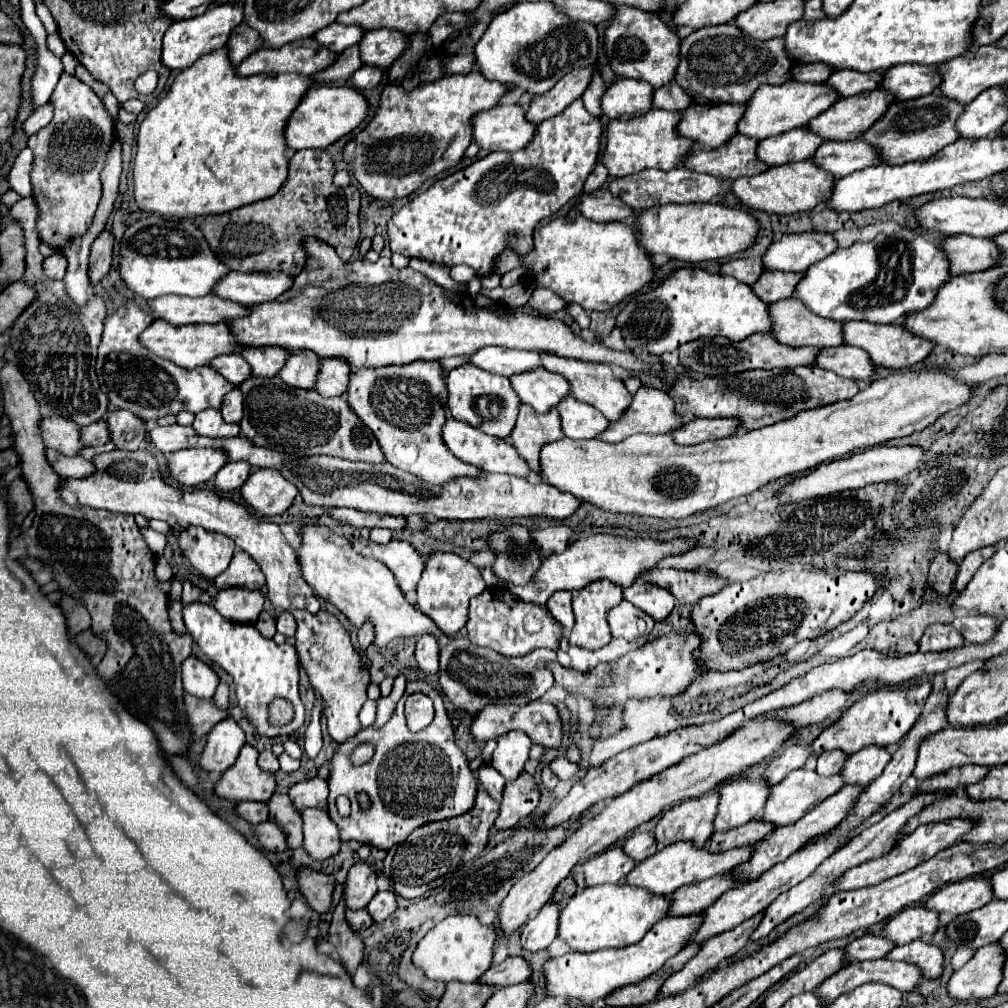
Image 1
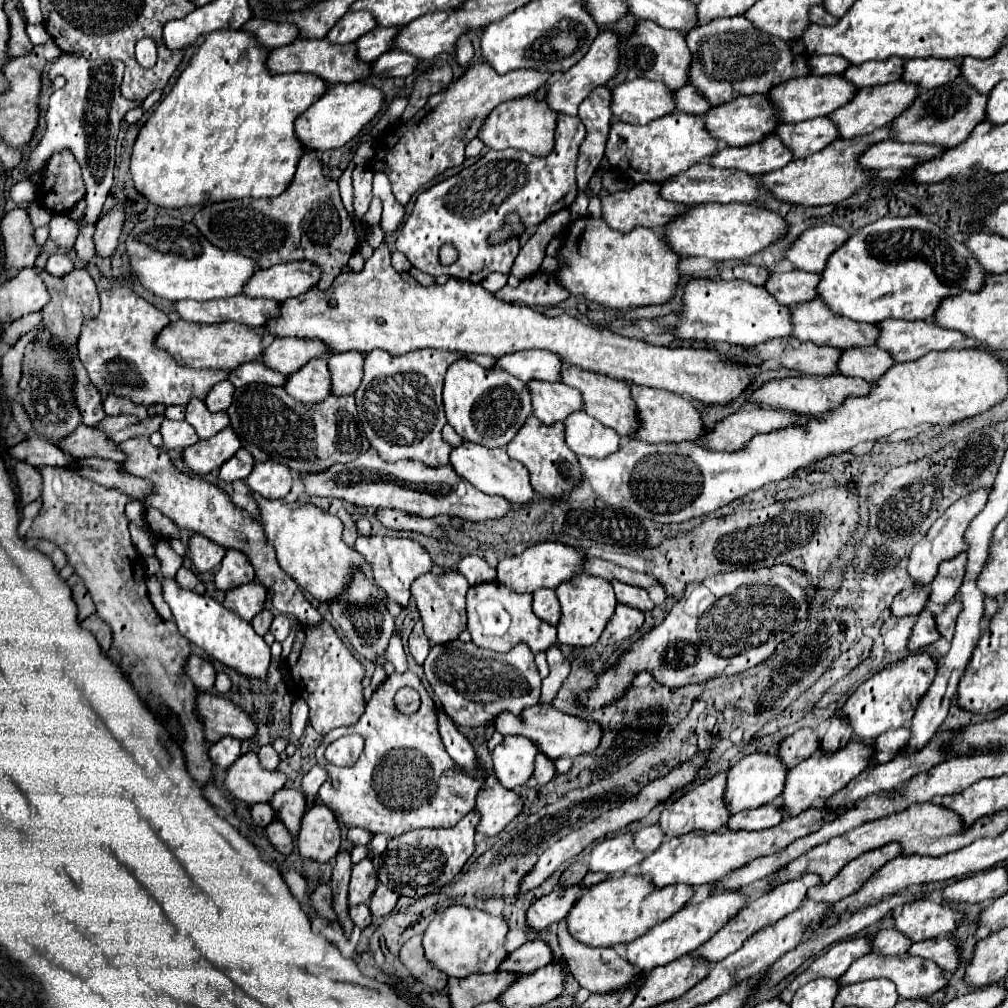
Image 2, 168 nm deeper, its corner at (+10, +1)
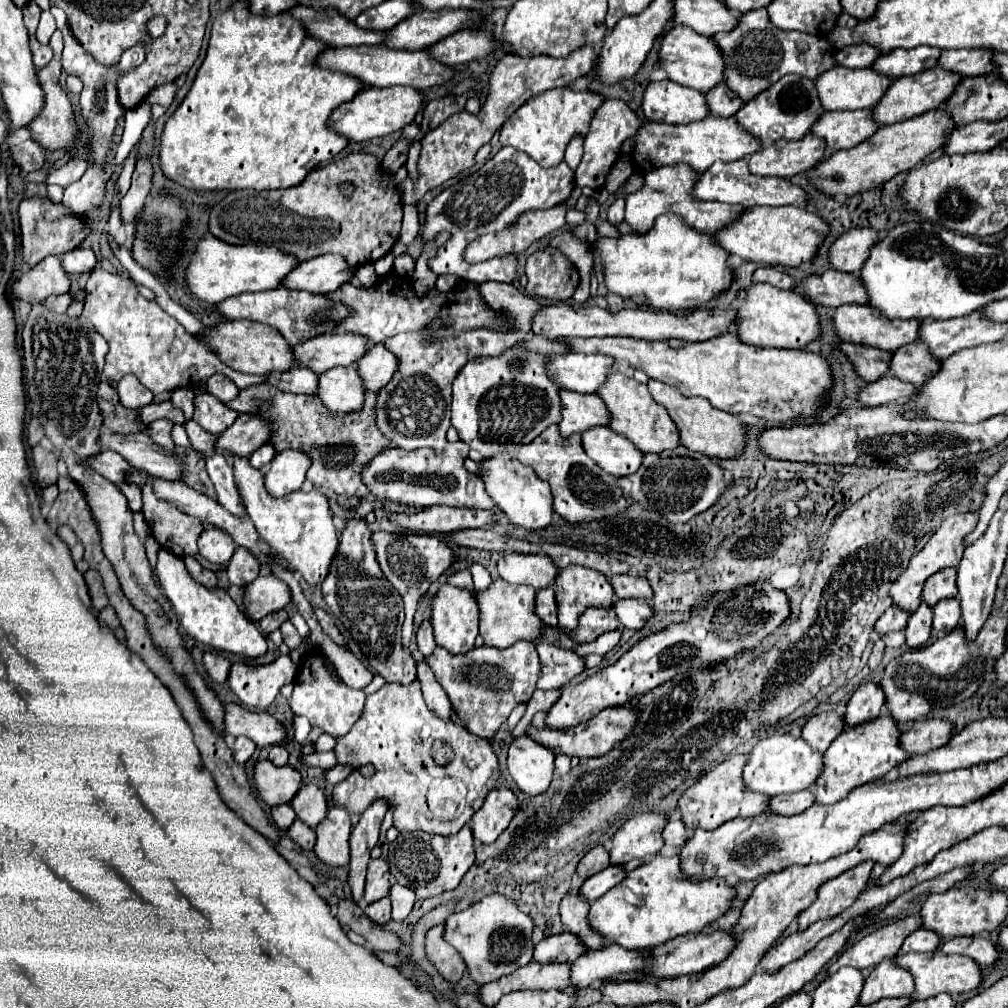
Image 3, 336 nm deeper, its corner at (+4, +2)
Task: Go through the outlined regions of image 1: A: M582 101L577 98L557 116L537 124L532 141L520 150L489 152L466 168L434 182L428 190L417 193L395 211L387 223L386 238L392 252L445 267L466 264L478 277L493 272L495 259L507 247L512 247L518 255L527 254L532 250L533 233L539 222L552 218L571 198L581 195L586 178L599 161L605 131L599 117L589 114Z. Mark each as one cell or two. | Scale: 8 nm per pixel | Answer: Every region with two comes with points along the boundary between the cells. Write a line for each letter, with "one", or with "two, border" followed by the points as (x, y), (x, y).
A: one

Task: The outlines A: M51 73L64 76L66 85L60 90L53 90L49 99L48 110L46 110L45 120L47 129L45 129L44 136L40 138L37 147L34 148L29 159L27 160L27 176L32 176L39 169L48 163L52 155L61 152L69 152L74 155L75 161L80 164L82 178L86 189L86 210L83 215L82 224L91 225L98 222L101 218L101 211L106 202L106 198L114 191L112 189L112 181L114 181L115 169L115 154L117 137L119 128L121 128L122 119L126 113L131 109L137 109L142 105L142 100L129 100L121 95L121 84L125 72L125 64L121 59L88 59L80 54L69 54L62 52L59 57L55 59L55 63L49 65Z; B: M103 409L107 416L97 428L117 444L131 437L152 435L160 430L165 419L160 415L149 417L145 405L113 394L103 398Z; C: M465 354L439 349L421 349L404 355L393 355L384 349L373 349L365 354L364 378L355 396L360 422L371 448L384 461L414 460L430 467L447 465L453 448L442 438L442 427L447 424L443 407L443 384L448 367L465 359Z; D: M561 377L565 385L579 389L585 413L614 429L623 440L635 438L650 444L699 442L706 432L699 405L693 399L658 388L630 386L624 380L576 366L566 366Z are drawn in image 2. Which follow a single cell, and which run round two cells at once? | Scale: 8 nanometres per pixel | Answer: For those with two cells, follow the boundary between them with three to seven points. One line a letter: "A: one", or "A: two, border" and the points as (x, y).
A: one
B: two, border (107, 416), (122, 413), (132, 413), (140, 418), (148, 416)
C: one
D: two, border (631, 386), (630, 393), (637, 408), (639, 421), (638, 429), (634, 433), (635, 437)

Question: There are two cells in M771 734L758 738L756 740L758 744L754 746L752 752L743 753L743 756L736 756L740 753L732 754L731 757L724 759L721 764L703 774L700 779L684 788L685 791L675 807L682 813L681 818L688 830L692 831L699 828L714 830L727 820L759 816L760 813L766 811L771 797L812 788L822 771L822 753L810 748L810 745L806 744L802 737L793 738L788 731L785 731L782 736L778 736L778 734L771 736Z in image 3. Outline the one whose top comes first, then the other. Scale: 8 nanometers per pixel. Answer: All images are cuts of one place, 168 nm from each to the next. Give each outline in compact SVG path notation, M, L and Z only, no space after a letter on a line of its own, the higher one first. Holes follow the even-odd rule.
M785 731L782 736L778 734L771 736L771 734L758 738L754 750L747 752L747 762L742 769L745 786L751 788L752 792L770 797L812 788L822 771L822 753L810 748L802 737L793 738L788 731Z
M732 754L721 764L703 774L700 779L684 788L685 791L675 807L682 813L681 818L688 830L699 828L714 830L727 820L759 816L760 813L766 811L771 797L752 792L751 788L745 786L742 769L747 762L747 754L736 756L739 754Z

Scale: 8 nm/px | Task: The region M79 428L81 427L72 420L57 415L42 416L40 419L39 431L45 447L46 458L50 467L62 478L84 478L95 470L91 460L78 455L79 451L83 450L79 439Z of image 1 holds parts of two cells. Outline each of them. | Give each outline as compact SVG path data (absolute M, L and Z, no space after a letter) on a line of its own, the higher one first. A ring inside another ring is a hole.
M42 416L39 423L45 449L57 450L65 456L78 455L83 450L79 439L78 424L61 416Z
M45 449L45 455L50 467L62 478L84 478L95 470L92 461L80 455L65 456L53 449Z

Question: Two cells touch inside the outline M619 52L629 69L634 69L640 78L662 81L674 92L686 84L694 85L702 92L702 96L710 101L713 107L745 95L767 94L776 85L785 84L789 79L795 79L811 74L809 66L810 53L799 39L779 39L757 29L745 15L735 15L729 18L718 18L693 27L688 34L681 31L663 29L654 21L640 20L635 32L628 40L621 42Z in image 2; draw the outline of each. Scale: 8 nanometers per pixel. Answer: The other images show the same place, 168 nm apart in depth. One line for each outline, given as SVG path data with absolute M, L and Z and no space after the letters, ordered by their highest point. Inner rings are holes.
M745 15L718 18L693 27L686 34L692 53L689 84L702 92L713 107L745 95L767 94L776 85L811 74L810 53L799 39L779 39L757 29Z
M640 20L630 38L621 42L619 52L629 69L634 69L640 78L662 81L674 92L689 84L692 53L681 31L663 29L654 21Z

